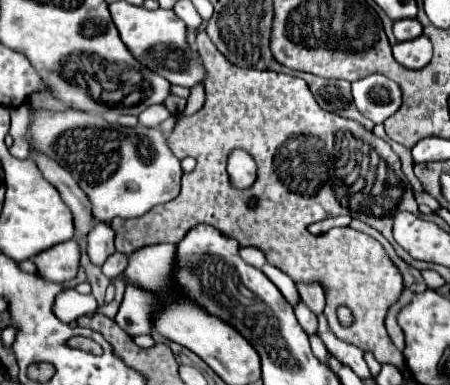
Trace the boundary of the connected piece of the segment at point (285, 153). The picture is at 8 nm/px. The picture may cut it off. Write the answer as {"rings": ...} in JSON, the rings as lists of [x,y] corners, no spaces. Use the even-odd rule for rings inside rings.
{"rings":[[[198,32],[196,44],[198,44],[202,64],[206,66],[206,72],[208,72],[206,104],[196,114],[180,116],[172,134],[168,136],[168,148],[174,152],[174,156],[192,156],[198,162],[196,170],[182,176],[182,192],[172,202],[154,206],[150,212],[146,212],[146,216],[140,216],[136,220],[120,220],[120,218],[112,220],[110,226],[116,232],[116,250],[130,254],[148,244],[160,244],[160,242],[178,244],[190,228],[194,228],[198,224],[210,224],[210,226],[218,228],[220,232],[224,232],[226,236],[232,236],[234,240],[238,240],[240,246],[252,244],[252,246],[262,248],[262,252],[266,254],[266,260],[272,266],[286,272],[293,281],[324,284],[322,286],[324,294],[326,294],[326,290],[330,292],[330,296],[326,296],[324,314],[326,314],[329,328],[334,332],[334,336],[338,336],[340,340],[344,340],[348,344],[358,346],[364,352],[372,352],[374,358],[382,364],[390,362],[390,364],[396,364],[398,368],[404,368],[404,356],[392,344],[392,340],[386,332],[386,326],[384,326],[384,318],[386,318],[390,306],[396,304],[402,294],[402,276],[400,276],[398,268],[390,262],[390,258],[386,256],[380,242],[374,242],[372,236],[366,236],[352,228],[334,228],[334,230],[328,230],[324,236],[314,236],[304,226],[304,224],[324,220],[328,216],[338,216],[338,214],[350,212],[350,208],[346,208],[338,202],[336,192],[334,192],[336,156],[334,156],[334,160],[330,160],[330,164],[322,164],[322,144],[334,144],[337,132],[350,132],[356,139],[361,139],[371,149],[377,150],[382,159],[380,168],[384,168],[385,161],[388,165],[386,168],[392,168],[398,177],[392,178],[388,174],[388,178],[386,178],[386,174],[378,174],[378,202],[372,206],[372,212],[368,212],[368,214],[354,212],[354,218],[358,216],[360,220],[364,220],[366,224],[370,224],[372,228],[382,232],[382,236],[388,238],[397,255],[408,263],[408,258],[412,257],[396,243],[392,227],[390,227],[392,214],[394,214],[392,210],[396,210],[396,206],[418,214],[414,194],[404,193],[406,186],[394,186],[394,184],[408,184],[408,180],[401,170],[400,159],[393,152],[390,144],[386,144],[373,132],[366,130],[360,123],[320,108],[302,78],[288,76],[288,74],[276,74],[276,72],[238,68],[236,64],[226,60],[226,56],[222,56],[218,52],[218,48],[212,44],[212,40],[208,38],[206,32]],[[232,150],[248,152],[258,166],[258,176],[250,188],[240,190],[230,184],[230,176],[226,172],[226,162],[228,162],[228,156]],[[250,200],[256,200],[256,206],[250,206]],[[386,200],[394,200],[394,208],[390,208],[390,216],[382,216],[382,214],[388,214],[388,212],[382,212],[382,208],[386,208]],[[340,306],[346,306],[352,310],[354,322],[350,326],[340,324],[340,320],[338,320]]]}

